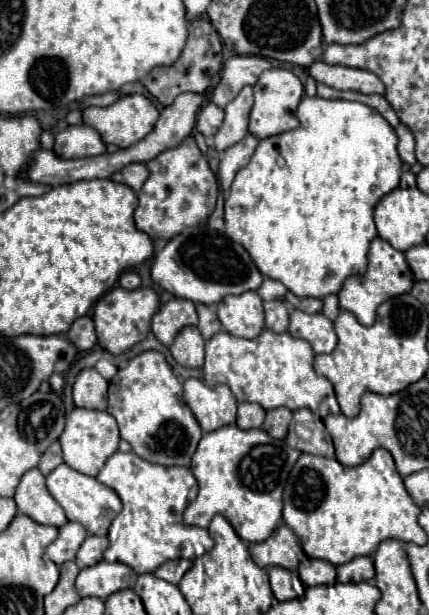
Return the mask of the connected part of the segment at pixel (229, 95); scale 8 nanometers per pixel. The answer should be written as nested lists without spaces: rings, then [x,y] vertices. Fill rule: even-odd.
[[[231,56],[221,72],[221,80],[213,90],[213,102],[225,108],[243,86],[253,86],[263,70],[269,70],[269,60],[261,56]]]

